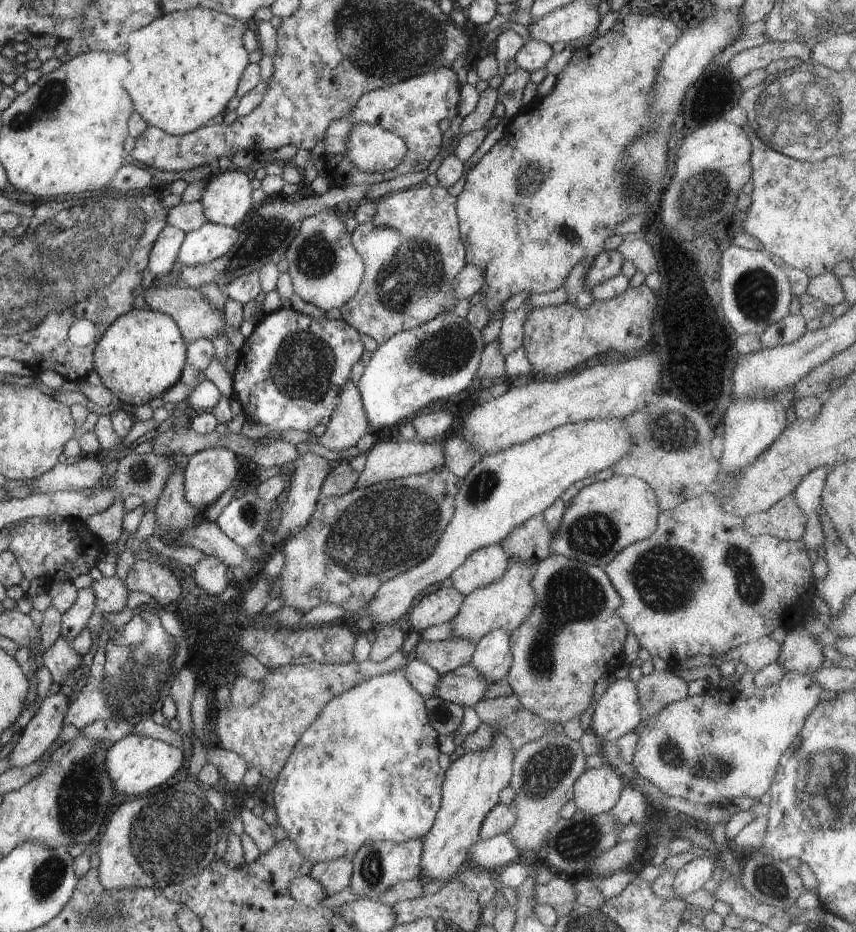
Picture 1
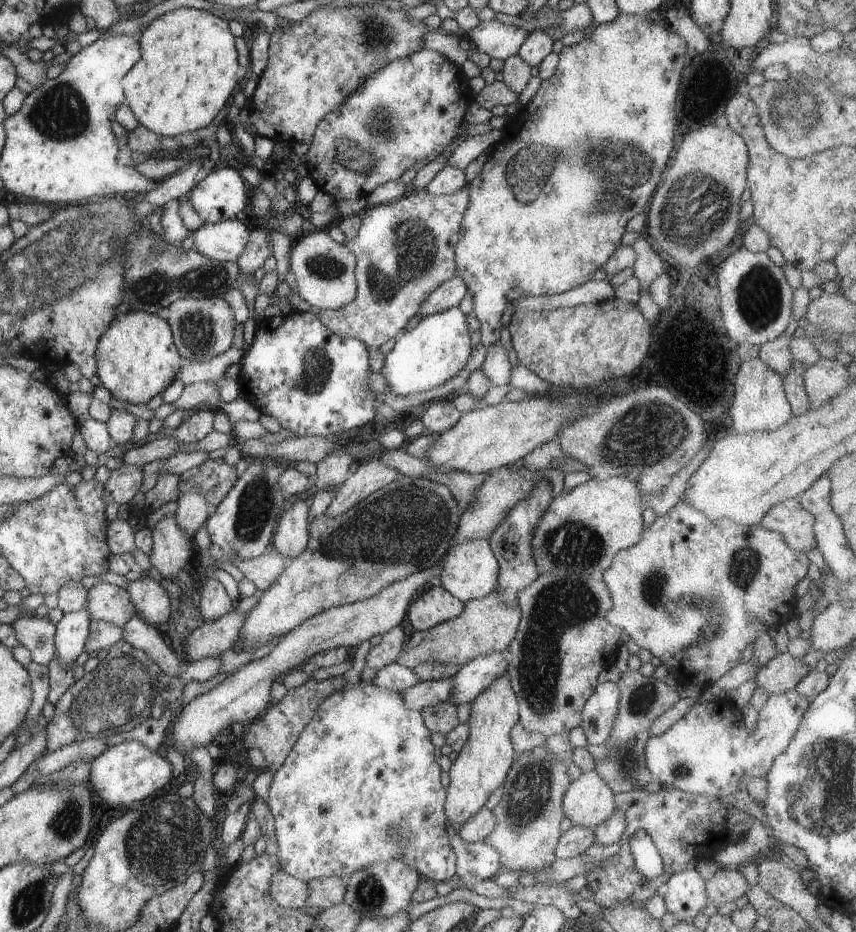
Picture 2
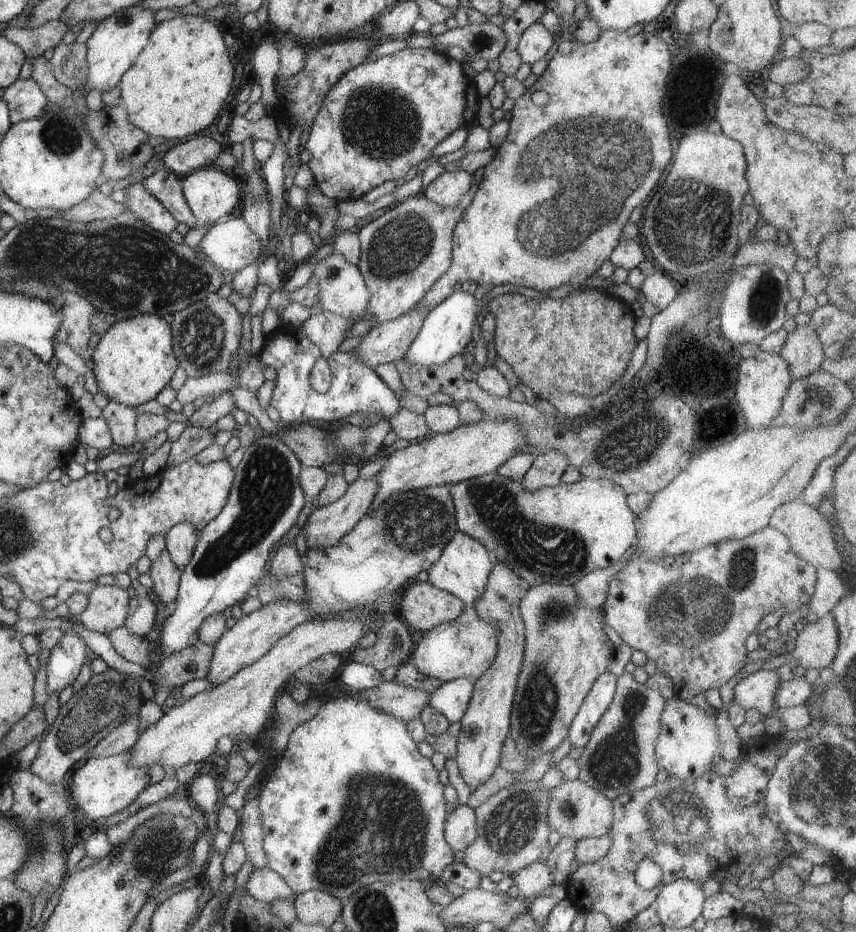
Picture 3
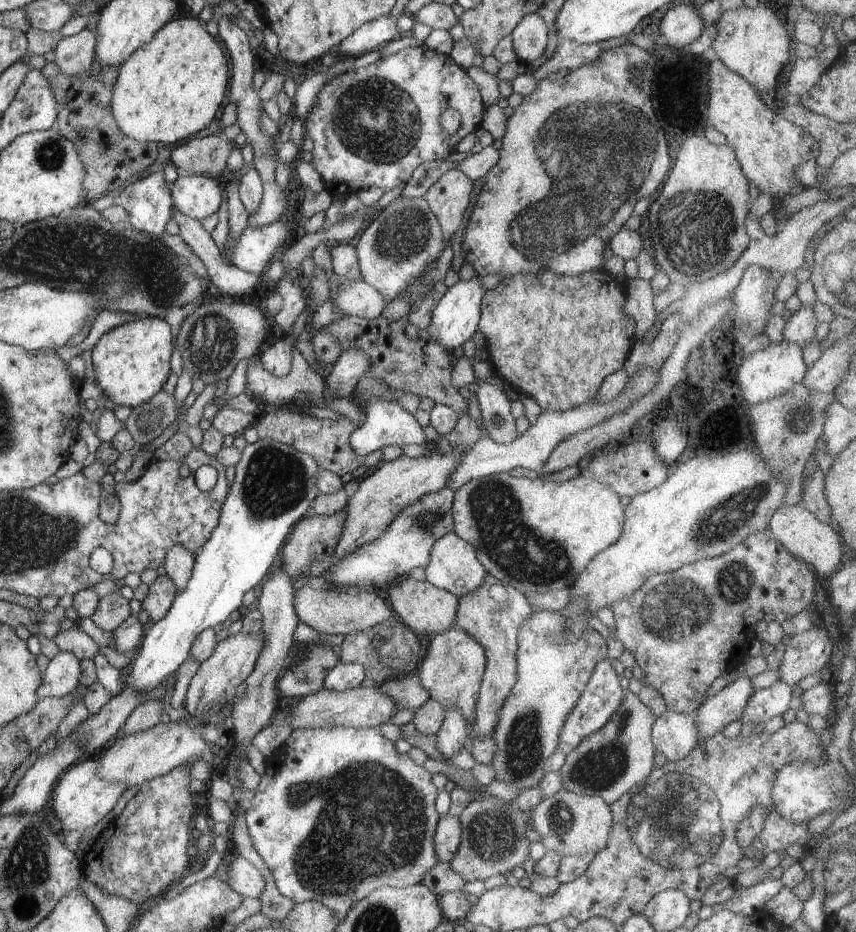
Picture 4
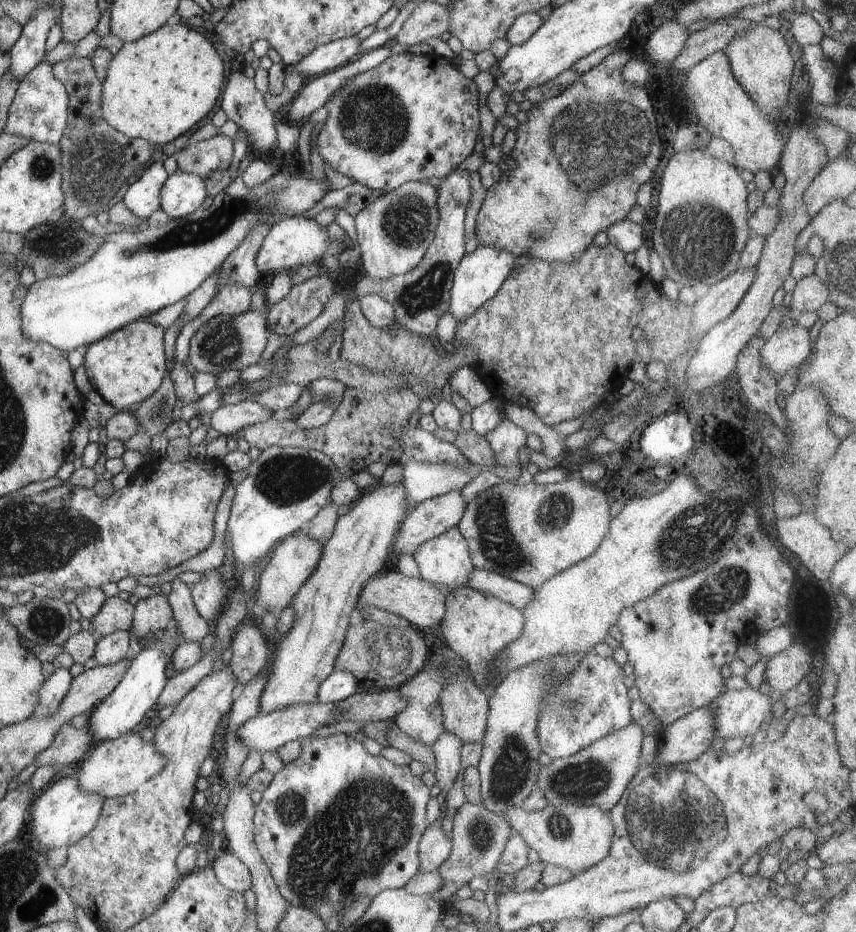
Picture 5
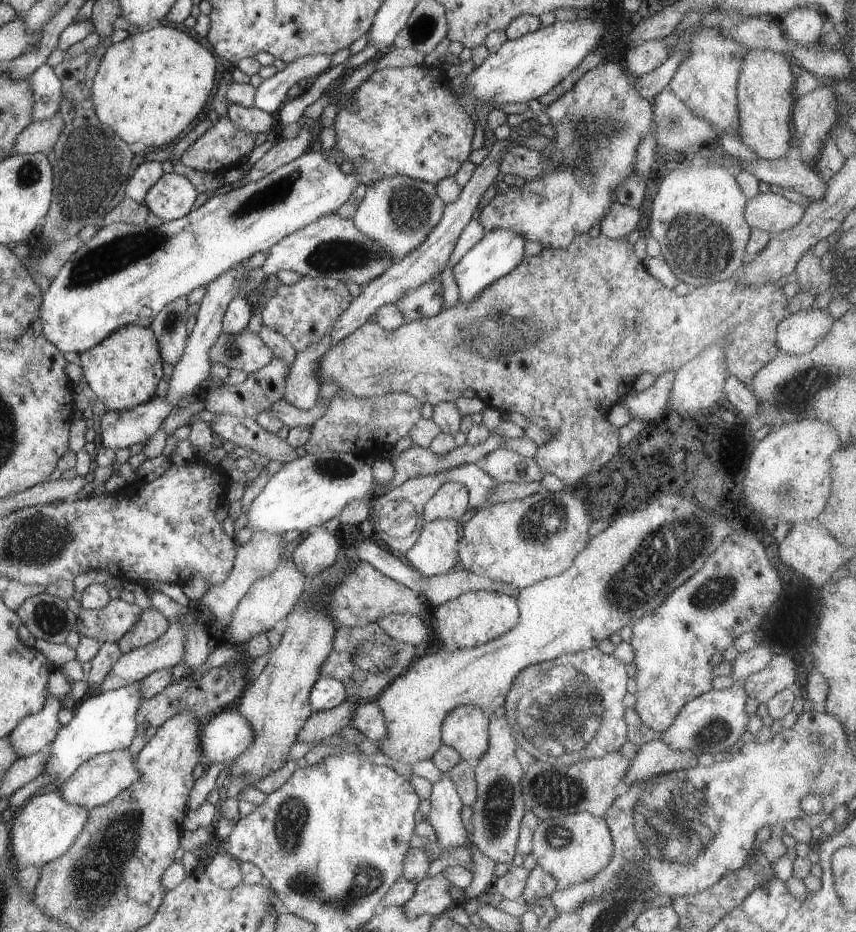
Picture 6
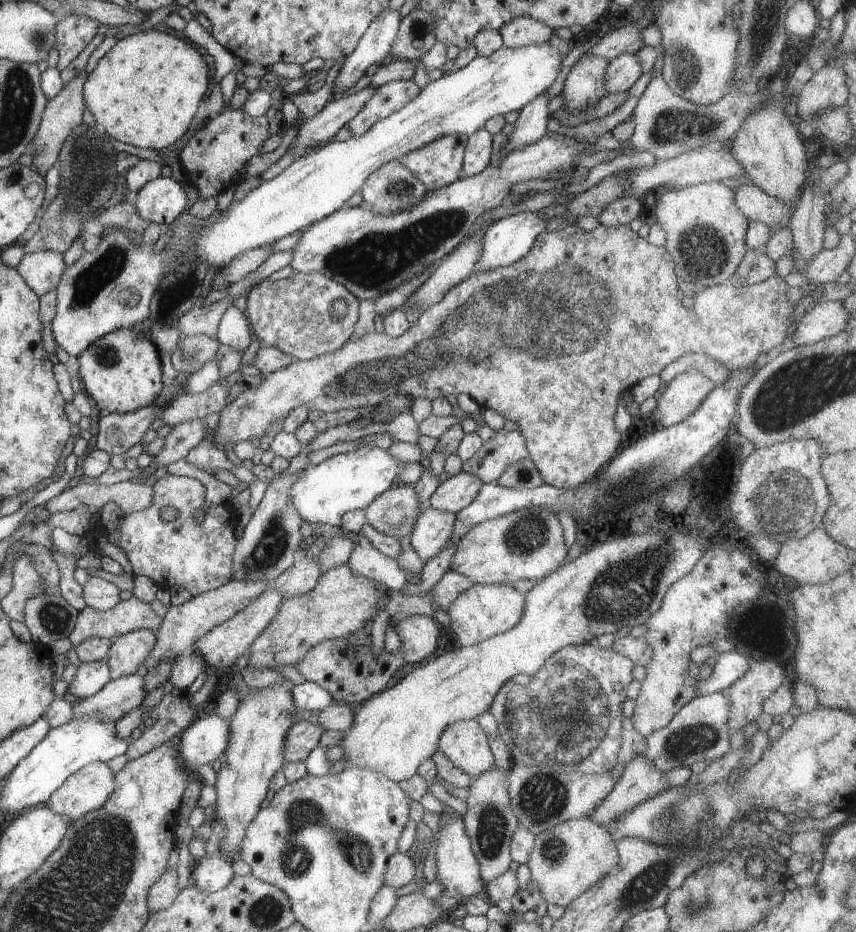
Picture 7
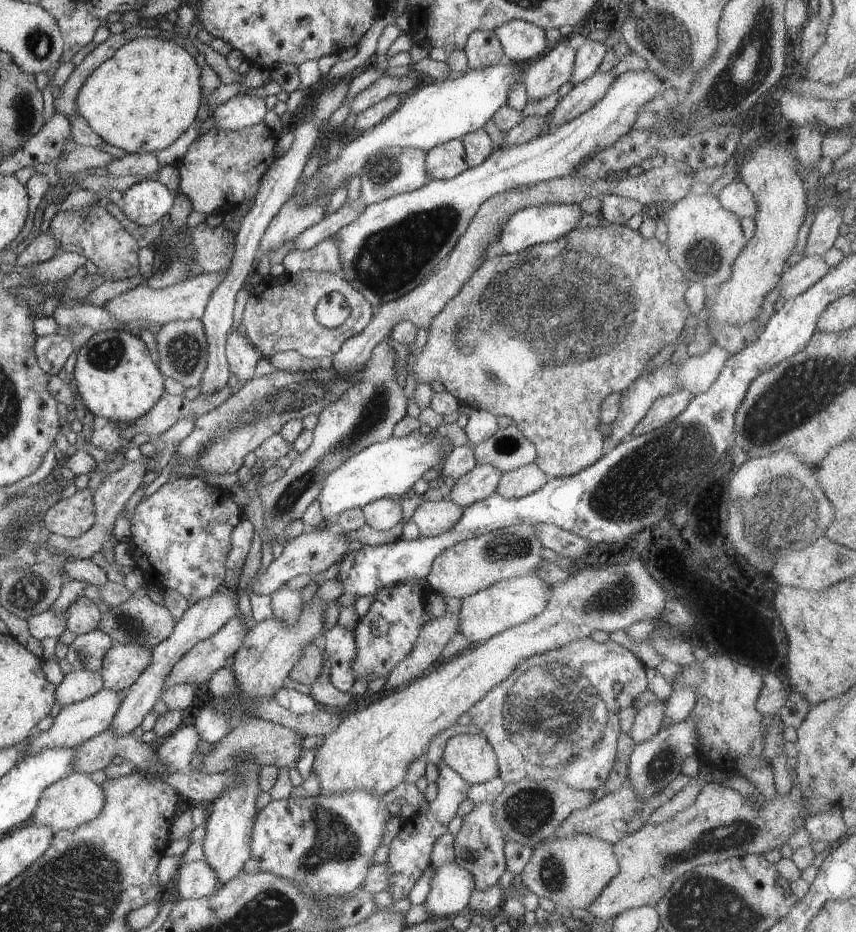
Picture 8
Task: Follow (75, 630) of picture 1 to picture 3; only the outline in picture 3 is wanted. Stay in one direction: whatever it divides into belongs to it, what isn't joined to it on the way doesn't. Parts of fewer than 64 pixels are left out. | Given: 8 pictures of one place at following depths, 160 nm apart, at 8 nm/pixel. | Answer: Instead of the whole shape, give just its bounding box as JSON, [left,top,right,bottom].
[46,632,88,694]

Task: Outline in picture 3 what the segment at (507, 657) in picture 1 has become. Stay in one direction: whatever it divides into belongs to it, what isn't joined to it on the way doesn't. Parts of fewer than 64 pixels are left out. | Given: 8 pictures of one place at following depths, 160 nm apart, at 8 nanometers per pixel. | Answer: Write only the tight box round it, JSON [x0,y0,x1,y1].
[427,679,473,724]

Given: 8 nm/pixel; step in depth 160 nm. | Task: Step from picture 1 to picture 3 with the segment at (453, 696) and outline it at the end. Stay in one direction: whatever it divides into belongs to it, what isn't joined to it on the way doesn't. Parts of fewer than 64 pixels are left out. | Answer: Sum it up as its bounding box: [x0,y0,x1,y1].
[359,680,430,721]

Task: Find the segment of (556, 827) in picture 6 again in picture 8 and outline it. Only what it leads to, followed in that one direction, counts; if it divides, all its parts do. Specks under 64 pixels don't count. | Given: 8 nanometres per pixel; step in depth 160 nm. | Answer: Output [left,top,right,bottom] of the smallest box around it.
[521,833,621,910]

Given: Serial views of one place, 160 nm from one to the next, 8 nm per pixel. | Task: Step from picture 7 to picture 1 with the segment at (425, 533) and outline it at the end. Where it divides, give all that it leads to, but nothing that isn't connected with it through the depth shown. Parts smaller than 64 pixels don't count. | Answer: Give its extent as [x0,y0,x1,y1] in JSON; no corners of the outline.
[449,545,509,597]

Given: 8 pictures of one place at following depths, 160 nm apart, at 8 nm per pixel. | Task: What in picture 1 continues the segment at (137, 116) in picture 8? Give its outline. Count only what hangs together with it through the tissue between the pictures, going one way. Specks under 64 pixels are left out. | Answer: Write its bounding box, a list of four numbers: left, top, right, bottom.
[124,7,251,136]

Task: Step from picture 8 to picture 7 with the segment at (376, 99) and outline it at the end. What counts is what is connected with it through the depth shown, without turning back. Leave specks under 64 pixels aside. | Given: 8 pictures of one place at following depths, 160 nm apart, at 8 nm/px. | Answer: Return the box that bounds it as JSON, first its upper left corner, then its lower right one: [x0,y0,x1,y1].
[294,85,376,158]

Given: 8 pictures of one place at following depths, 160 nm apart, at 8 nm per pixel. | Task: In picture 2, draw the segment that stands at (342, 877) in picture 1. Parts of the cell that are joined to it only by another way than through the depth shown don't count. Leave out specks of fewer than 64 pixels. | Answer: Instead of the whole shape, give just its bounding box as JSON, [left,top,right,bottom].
[306,876,347,911]

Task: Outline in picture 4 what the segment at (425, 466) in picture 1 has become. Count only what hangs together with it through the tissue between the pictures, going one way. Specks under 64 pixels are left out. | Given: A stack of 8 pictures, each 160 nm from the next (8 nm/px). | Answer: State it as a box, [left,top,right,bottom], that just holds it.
[282,508,347,581]

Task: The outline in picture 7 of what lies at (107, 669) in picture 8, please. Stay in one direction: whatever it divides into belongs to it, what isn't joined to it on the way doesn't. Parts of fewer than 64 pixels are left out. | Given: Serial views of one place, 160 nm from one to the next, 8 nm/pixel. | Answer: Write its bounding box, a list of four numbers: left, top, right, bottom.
[107,629,156,680]

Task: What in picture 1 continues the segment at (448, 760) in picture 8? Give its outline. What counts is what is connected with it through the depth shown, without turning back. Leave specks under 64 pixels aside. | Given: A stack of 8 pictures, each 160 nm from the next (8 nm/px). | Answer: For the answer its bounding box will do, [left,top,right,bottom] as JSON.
[212,561,536,781]

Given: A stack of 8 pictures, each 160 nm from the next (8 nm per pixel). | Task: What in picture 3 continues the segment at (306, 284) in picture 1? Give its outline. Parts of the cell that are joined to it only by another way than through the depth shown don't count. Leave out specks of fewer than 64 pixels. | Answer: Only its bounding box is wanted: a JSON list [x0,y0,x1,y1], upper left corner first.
[313,253,371,319]

